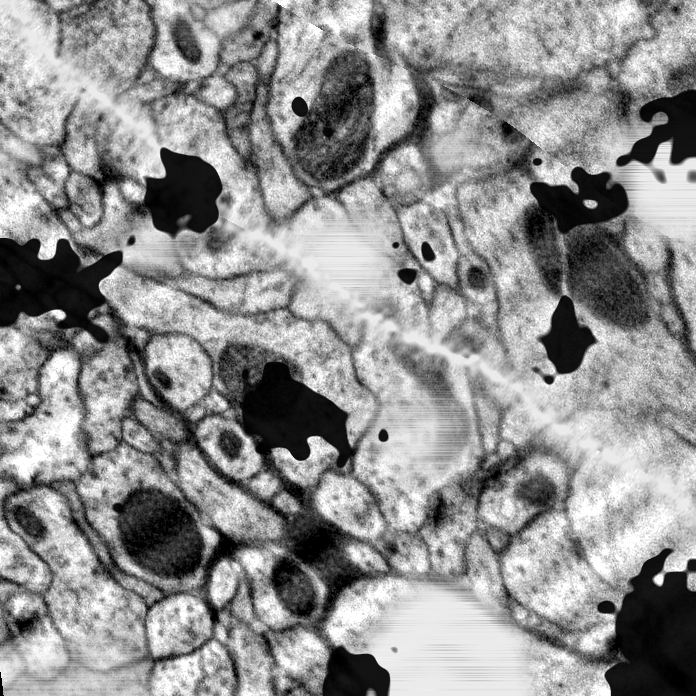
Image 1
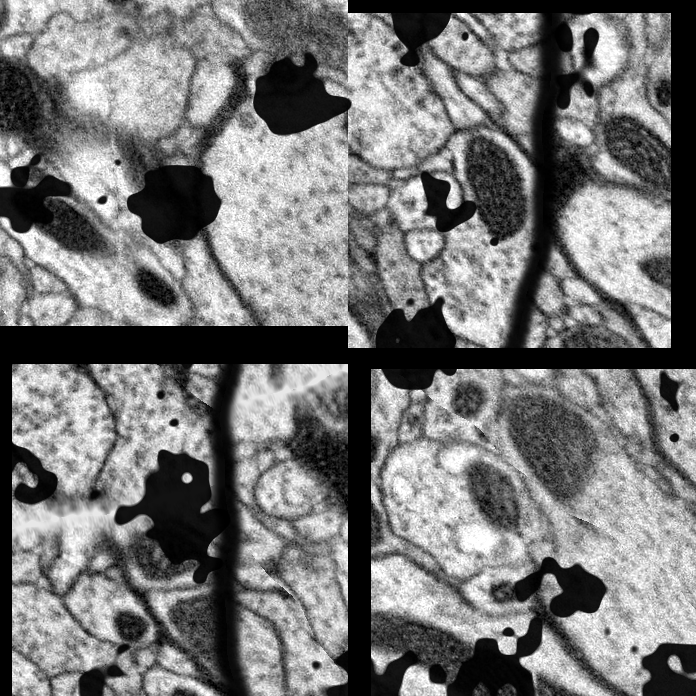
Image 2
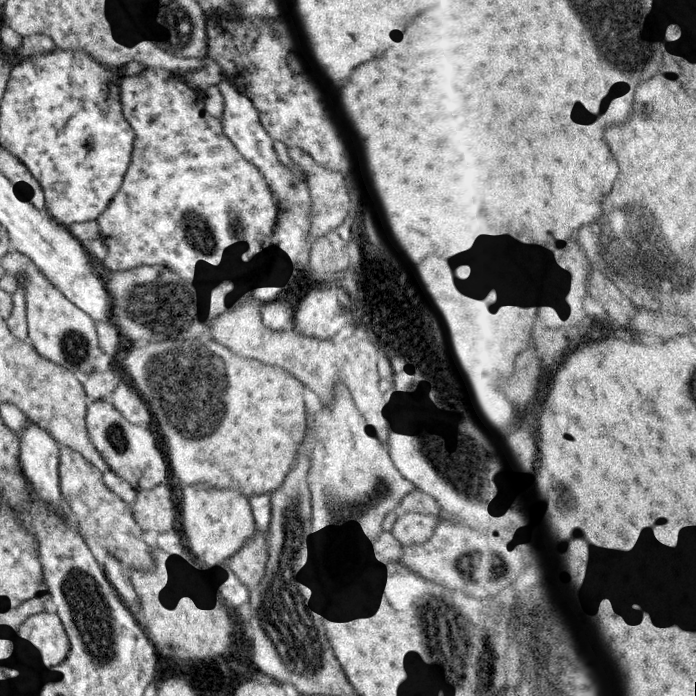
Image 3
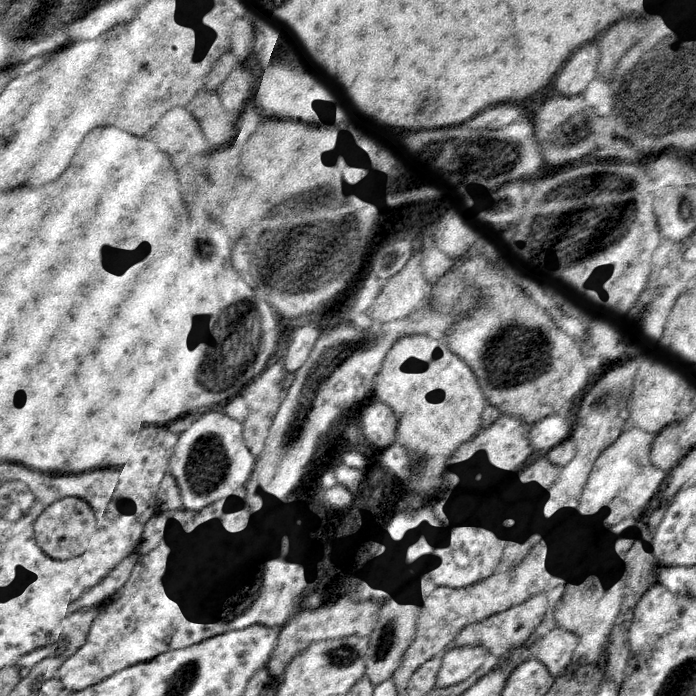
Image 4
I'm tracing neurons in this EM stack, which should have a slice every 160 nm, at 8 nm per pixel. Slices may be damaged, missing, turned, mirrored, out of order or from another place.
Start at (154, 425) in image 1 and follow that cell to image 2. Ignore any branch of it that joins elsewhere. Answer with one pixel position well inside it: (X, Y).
(450, 40)

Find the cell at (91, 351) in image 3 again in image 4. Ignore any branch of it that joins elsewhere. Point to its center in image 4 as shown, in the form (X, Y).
(316, 680)

